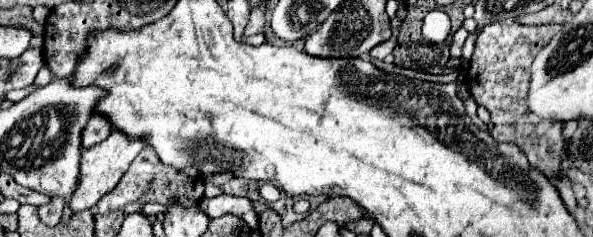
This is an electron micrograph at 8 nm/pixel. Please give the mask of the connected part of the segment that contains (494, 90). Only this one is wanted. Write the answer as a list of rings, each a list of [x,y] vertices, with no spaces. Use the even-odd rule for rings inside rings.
[[[512,18],[488,24],[476,38],[474,54],[466,74],[466,84],[470,96],[484,106],[492,116],[492,136],[496,142],[516,144],[528,158],[530,166],[546,174],[550,180],[556,180],[560,172],[562,156],[568,150],[568,144],[562,140],[562,124],[546,122],[534,116],[526,106],[526,90],[530,84],[530,64],[536,52],[560,30],[556,24],[544,26],[520,26]]]

